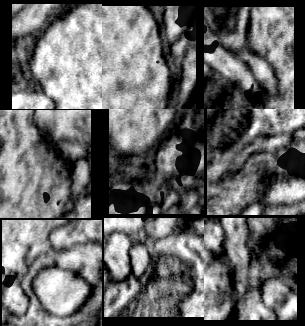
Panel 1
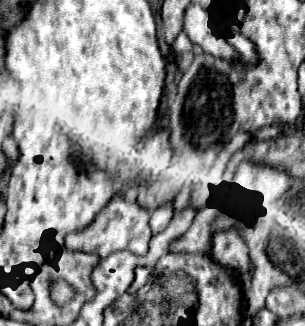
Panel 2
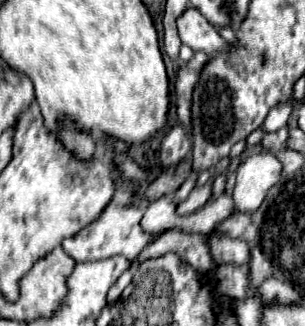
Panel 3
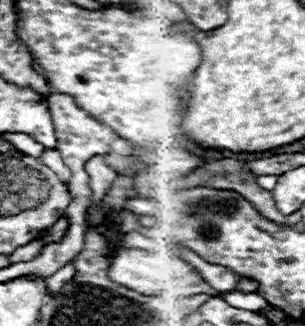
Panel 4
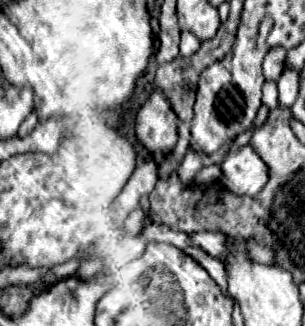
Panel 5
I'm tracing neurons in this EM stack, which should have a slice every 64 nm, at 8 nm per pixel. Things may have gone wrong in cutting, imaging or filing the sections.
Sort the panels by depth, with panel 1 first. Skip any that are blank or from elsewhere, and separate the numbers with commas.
1, 2, 3, 4, 5

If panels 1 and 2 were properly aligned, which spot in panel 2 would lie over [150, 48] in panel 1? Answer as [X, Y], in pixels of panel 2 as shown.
[150, 38]

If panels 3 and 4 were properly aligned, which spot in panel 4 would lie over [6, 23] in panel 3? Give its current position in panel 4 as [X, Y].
[262, 7]

